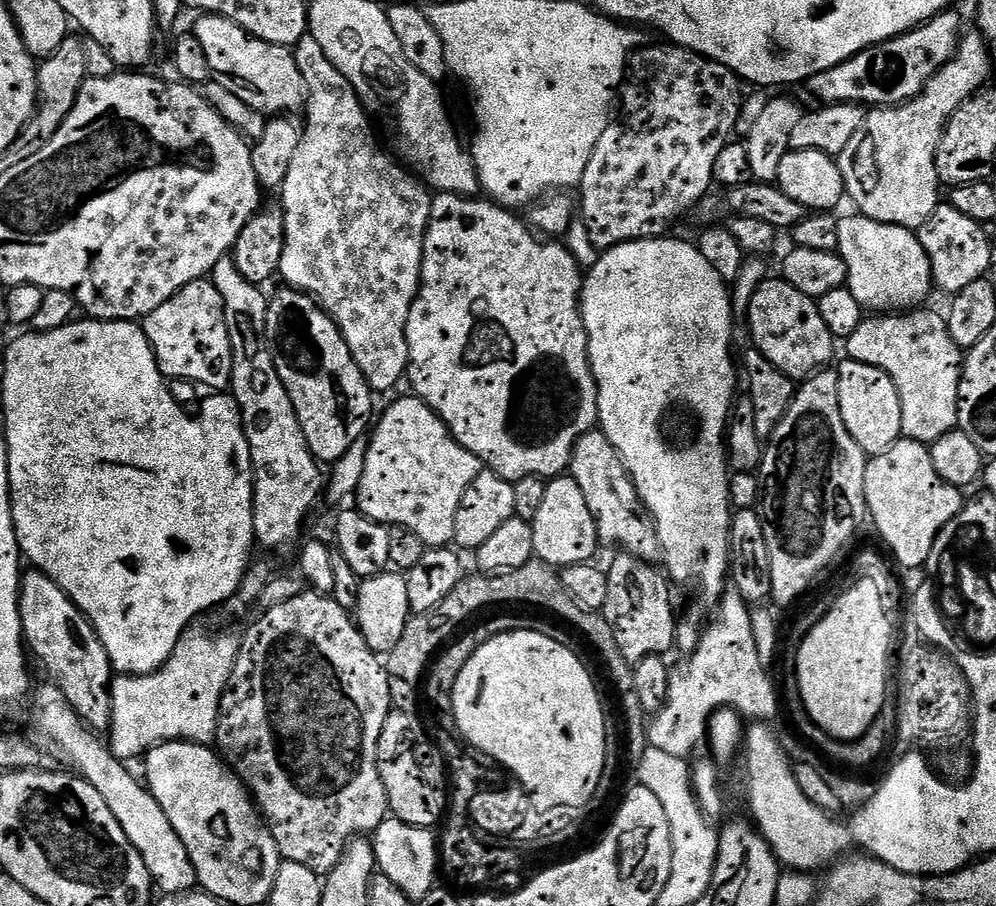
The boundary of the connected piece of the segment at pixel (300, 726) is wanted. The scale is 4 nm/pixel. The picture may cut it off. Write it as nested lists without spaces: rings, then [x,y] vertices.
[[[305,590],[302,594],[290,598],[290,602],[282,602],[282,606],[267,609],[263,615],[261,620],[256,620],[249,626],[248,633],[243,633],[238,658],[230,674],[230,682],[222,694],[214,744],[224,763],[235,772],[236,777],[248,789],[278,846],[281,861],[298,862],[298,866],[306,866],[324,878],[334,870],[334,866],[338,864],[342,854],[353,840],[375,833],[377,826],[389,815],[386,786],[382,786],[382,778],[378,774],[378,762],[376,761],[378,738],[382,734],[382,726],[389,712],[393,711],[389,675],[381,657],[366,646],[350,612],[343,609],[331,595]]]

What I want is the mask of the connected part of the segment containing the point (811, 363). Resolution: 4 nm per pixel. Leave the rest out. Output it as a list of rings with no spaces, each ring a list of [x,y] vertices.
[[[769,278],[758,286],[748,307],[746,323],[752,331],[754,347],[791,380],[803,381],[831,365],[828,363],[832,360],[834,337],[826,330],[822,314],[818,314],[816,300],[799,292],[783,278]]]

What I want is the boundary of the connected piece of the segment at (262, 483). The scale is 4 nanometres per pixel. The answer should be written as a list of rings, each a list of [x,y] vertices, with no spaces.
[[[231,255],[220,259],[210,279],[218,294],[222,294],[232,351],[230,394],[240,407],[246,442],[250,446],[256,544],[280,552],[299,538],[308,511],[315,506],[319,496],[321,499],[321,465],[306,442],[306,434],[302,434],[298,414],[294,414],[294,402],[290,402],[290,394],[286,394],[286,386],[282,386],[282,378],[278,378],[268,341],[264,339],[269,302],[266,292],[264,296],[265,289],[254,282],[246,282],[246,278],[238,274],[238,266]]]

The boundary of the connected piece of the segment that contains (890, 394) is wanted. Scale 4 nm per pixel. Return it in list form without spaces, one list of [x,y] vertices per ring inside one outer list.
[[[841,359],[840,368],[835,369],[838,378],[838,406],[842,410],[842,422],[846,422],[846,430],[850,430],[850,438],[862,446],[864,455],[871,458],[890,450],[896,440],[902,436],[902,402],[898,398],[898,390],[894,382],[882,370],[870,366],[866,362]]]

